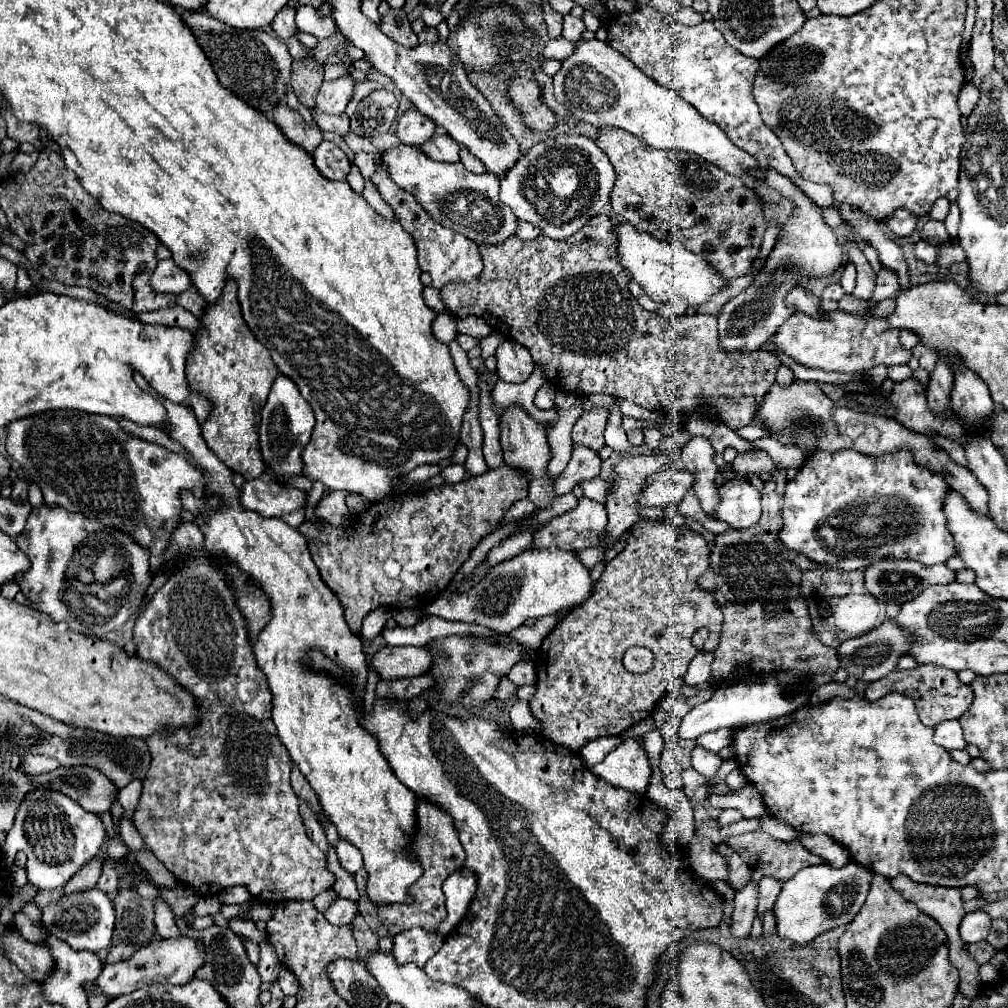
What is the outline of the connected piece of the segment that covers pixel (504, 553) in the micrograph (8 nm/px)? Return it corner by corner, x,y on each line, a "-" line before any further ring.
533,527
533,529
527,529
527,531
521,531
521,533
513,535
513,537
503,539
503,543
499,543
497,547
493,547
493,549
489,551
489,555
487,555
487,559
483,561
483,565
487,565
487,569
491,569
491,567
495,567
497,563
507,561
507,559
515,557
517,553
525,551
525,549
529,547
529,539
531,539
533,531
535,531
535,527

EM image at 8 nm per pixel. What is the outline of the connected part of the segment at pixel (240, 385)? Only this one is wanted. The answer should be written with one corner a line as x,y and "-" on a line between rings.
227,281
221,297
215,303
207,303
203,315
199,317
201,329
193,333
195,343
193,343
193,351
187,357
187,385
191,393
201,393
205,395
205,399
209,399
211,403
211,413
207,417
207,421
201,425
201,435
205,439
205,443
213,449
213,453
235,473
241,473
245,479
255,479
257,475
261,475
265,471
261,453
259,453
259,411
265,405
265,399
269,395
269,389
275,381
275,377
279,375
279,369
275,367
269,351
265,349
263,343
257,341
257,337
251,333
251,329
247,327
243,315
241,315
241,307
237,301
237,283
235,281

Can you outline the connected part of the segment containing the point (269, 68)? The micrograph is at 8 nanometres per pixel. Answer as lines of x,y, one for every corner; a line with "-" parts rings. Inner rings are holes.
177,9
177,13
193,31
225,89
233,91
263,115
273,111
281,101
287,101
287,89
291,85
291,55
283,41
271,37
267,31
237,31
225,23
217,23
217,19
205,15
201,9

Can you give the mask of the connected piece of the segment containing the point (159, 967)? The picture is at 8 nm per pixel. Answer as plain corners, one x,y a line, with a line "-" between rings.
181,937
181,939
159,939
151,941
149,945
137,949
127,961
119,963
109,963
103,967
101,975
95,979
95,987
105,995
105,997
117,997
131,993
135,989
153,985
153,983
171,983
171,985
181,985
191,981
195,975
195,969
205,963
205,953
199,941
191,937

